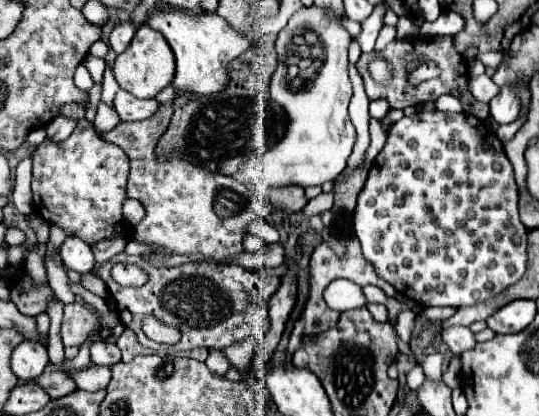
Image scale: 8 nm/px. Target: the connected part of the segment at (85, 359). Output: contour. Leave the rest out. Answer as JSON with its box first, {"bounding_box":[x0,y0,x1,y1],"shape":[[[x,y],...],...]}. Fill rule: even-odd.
{"bounding_box":[56,338,92,370],"shape":[[[88,338],[86,342],[84,342],[84,346],[80,348],[80,354],[74,358],[74,360],[66,360],[66,364],[64,366],[56,366],[58,370],[82,370],[82,368],[86,368],[88,364],[90,364],[90,344],[92,344],[92,338]]]}

